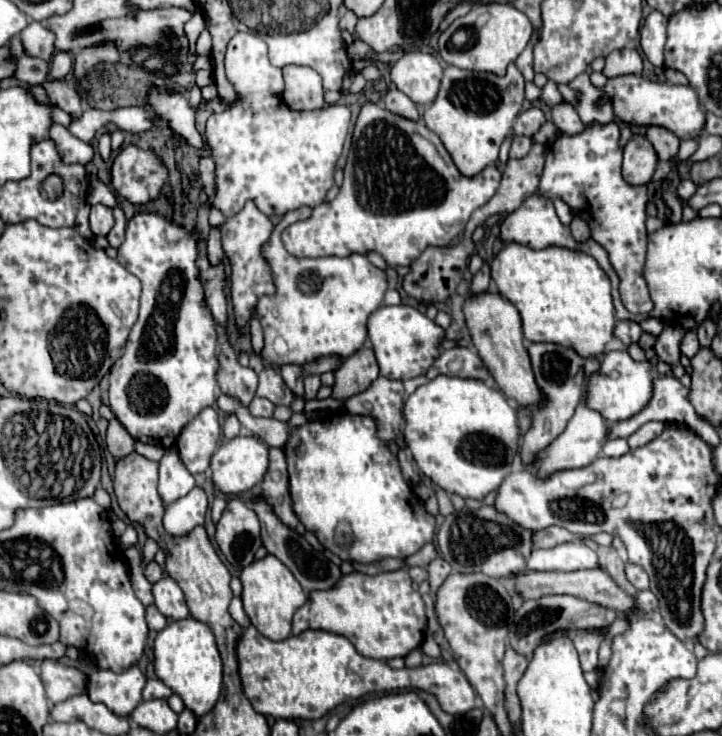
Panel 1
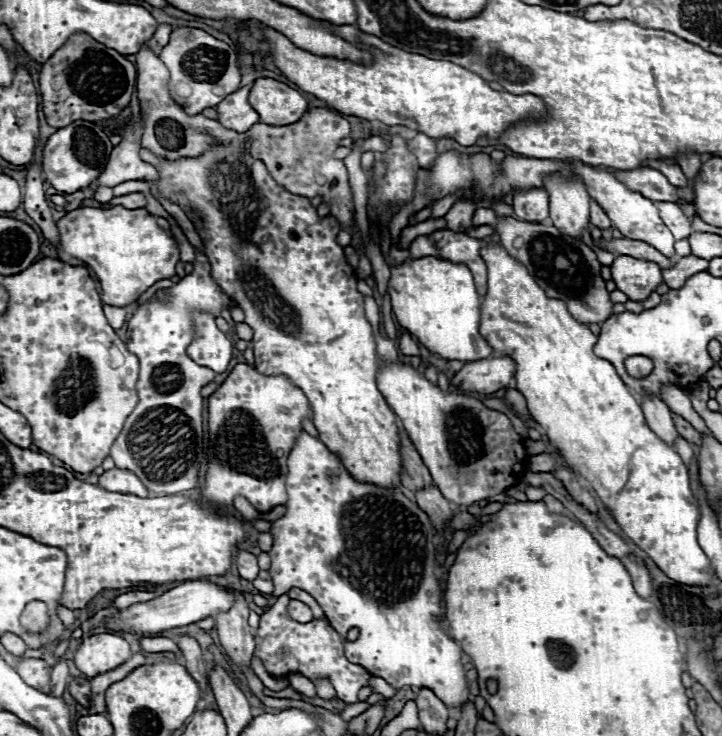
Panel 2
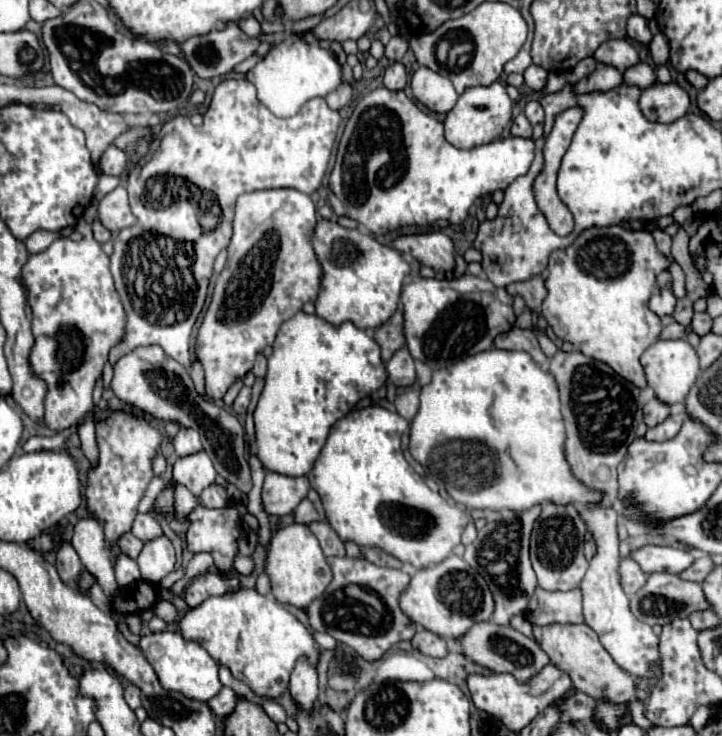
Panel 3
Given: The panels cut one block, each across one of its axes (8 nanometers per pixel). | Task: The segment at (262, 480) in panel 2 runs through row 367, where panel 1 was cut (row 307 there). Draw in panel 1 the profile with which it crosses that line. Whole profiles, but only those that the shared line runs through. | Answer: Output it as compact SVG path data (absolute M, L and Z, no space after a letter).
M246 202L246 206L234 214L232 218L228 218L222 224L222 248L232 264L232 276L230 276L230 288L232 288L232 302L234 302L234 310L236 310L236 320L238 326L244 326L256 306L256 300L262 294L274 294L274 284L272 284L272 276L270 276L270 268L264 262L262 254L260 254L260 246L268 240L270 232L272 232L272 222L268 216L264 216L254 202Z

